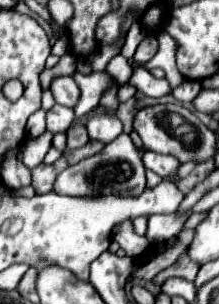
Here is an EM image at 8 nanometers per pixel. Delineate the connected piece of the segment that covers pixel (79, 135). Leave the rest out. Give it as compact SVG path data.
M75 125L73 129L67 131L67 149L75 149L75 147L81 147L89 141L89 135L85 131L83 125Z

